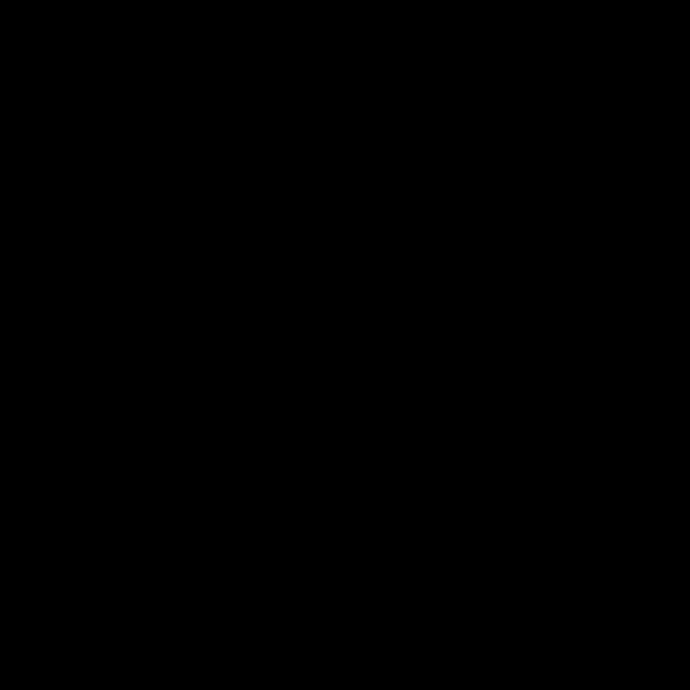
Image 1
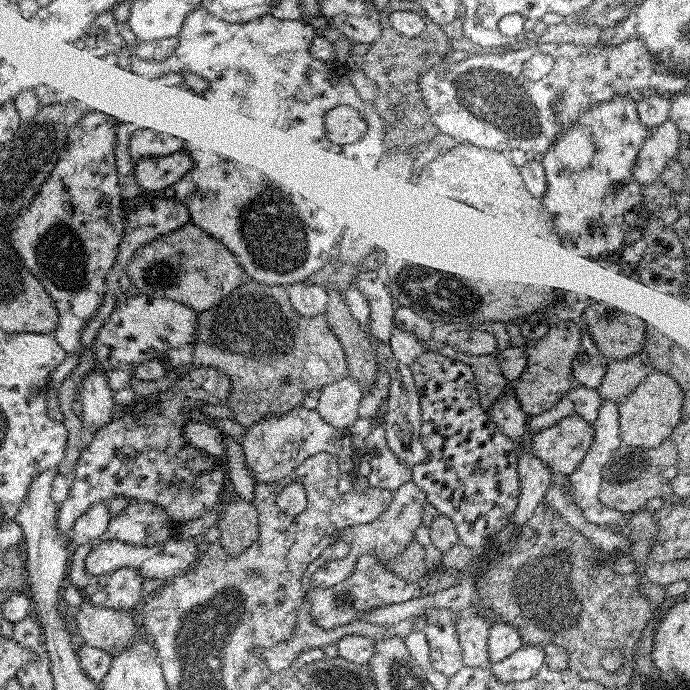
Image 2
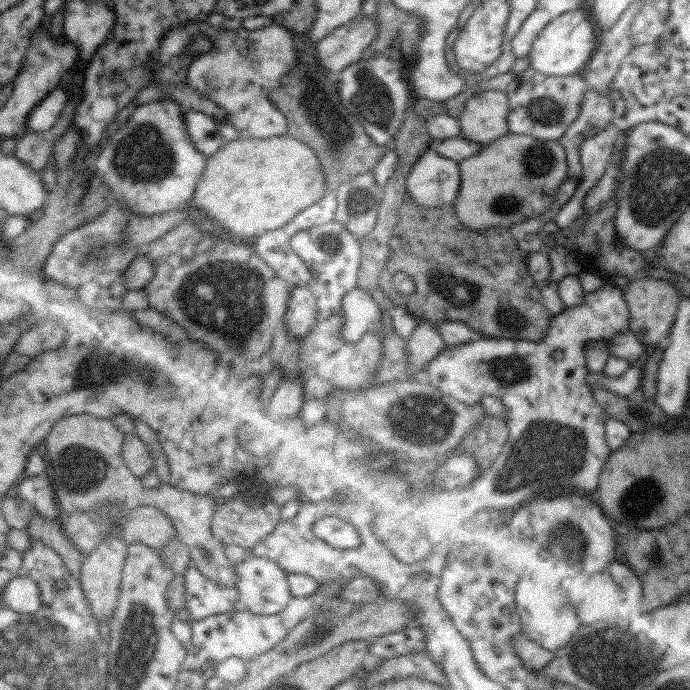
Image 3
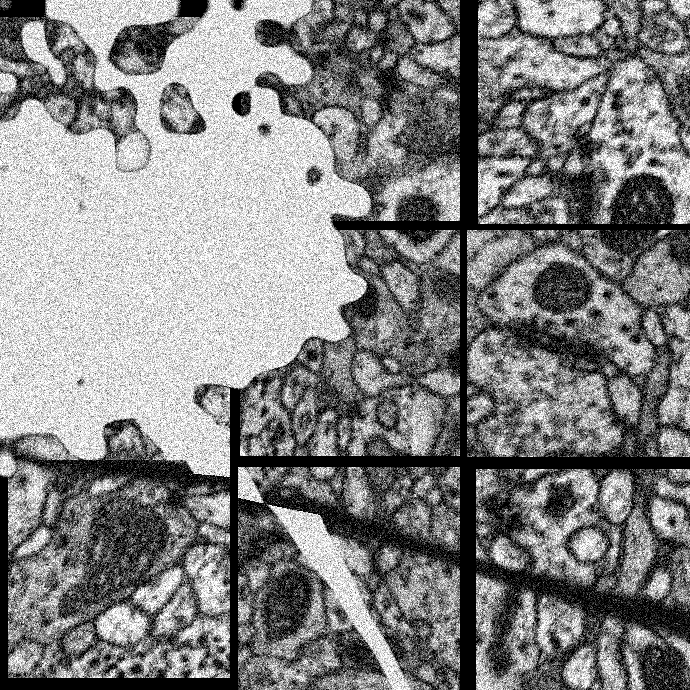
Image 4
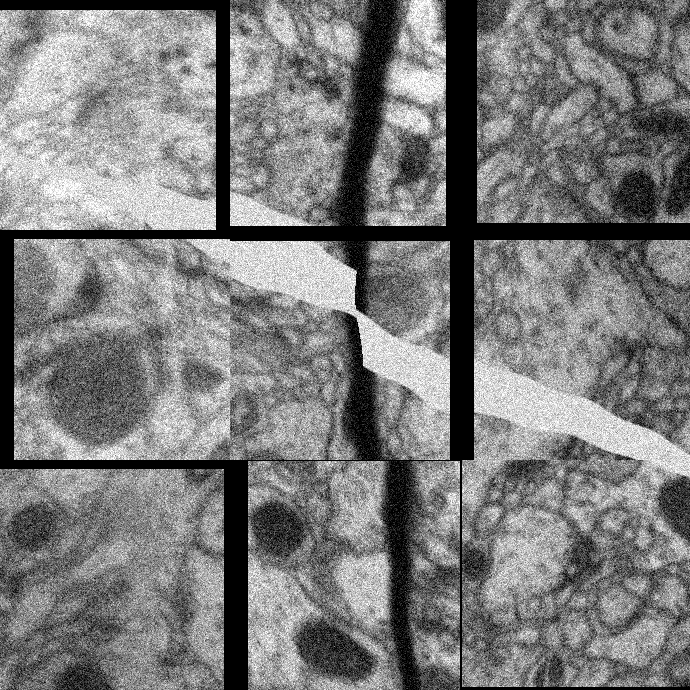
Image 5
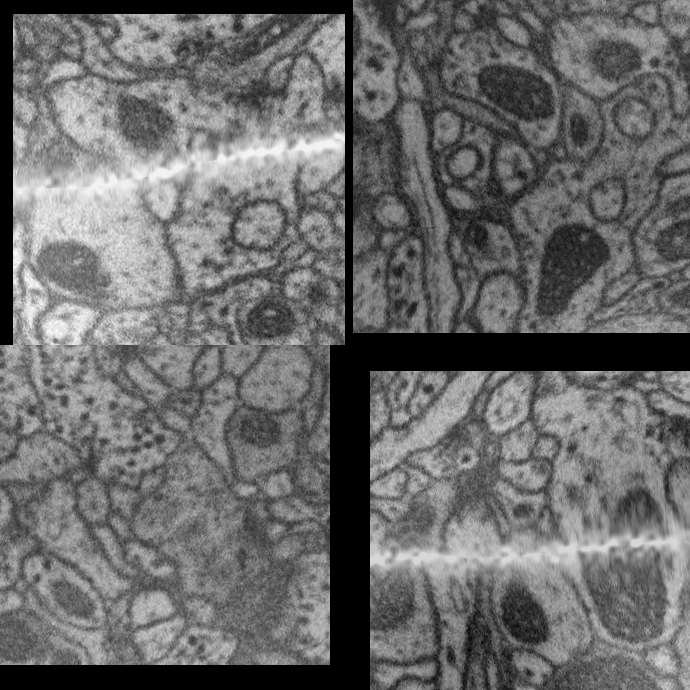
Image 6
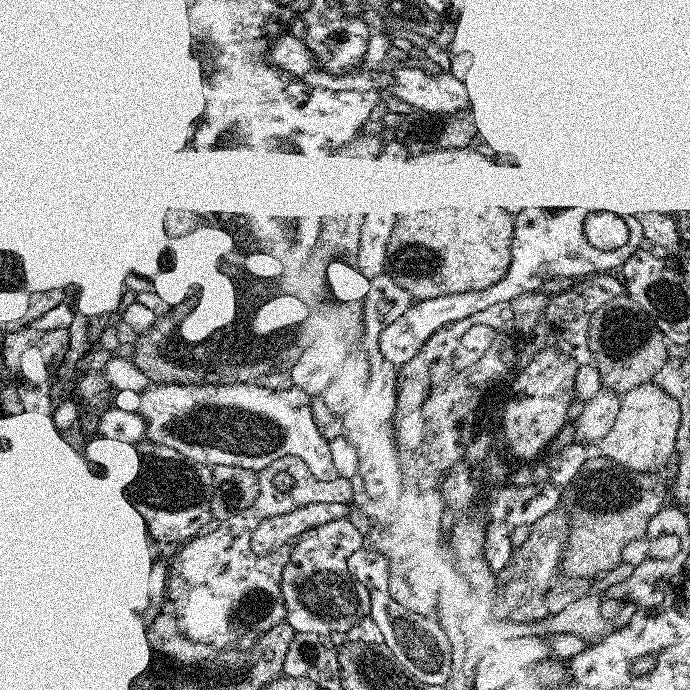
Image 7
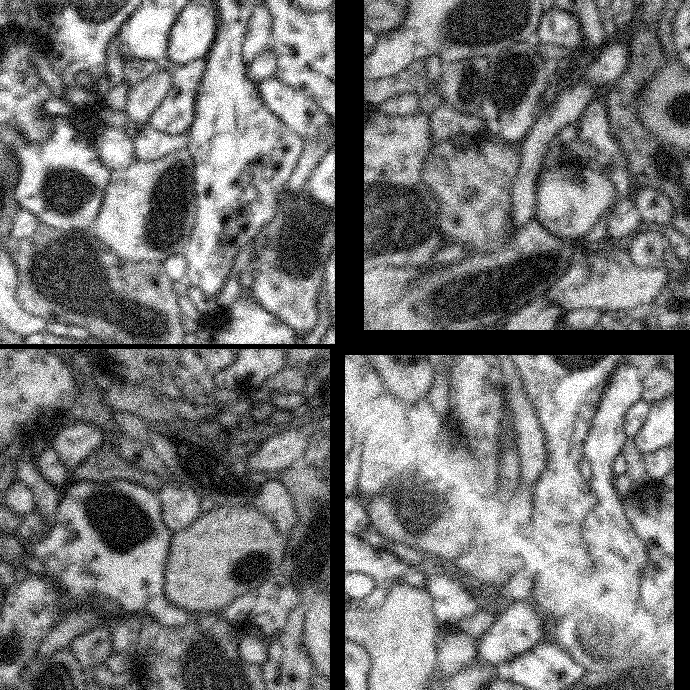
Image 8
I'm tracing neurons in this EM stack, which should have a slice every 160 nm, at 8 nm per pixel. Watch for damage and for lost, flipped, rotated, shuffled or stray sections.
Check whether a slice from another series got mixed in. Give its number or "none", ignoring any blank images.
5

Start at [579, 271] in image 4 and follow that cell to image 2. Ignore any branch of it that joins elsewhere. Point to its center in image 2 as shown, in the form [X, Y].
[143, 326]

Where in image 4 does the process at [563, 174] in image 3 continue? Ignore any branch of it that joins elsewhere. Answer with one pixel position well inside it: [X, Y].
[478, 251]

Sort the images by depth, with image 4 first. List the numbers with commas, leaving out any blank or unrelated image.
4, 2, 6, 7, 8, 3

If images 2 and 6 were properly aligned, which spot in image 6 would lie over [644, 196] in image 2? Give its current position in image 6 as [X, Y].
[303, 216]

